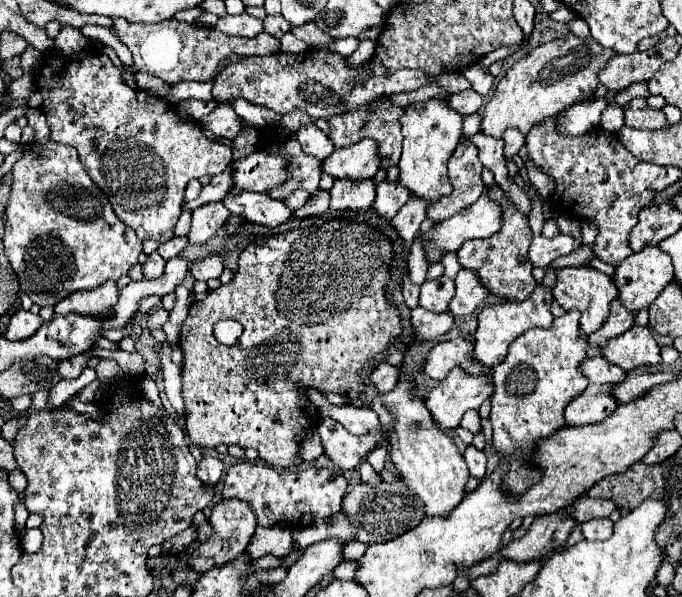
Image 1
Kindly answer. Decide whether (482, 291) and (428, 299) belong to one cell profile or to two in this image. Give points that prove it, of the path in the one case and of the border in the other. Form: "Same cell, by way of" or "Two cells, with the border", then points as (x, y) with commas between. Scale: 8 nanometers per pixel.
Two cells, with the border (448, 310), (449, 303), (451, 302), (451, 299), (453, 299), (456, 293), (456, 285), (454, 279)

